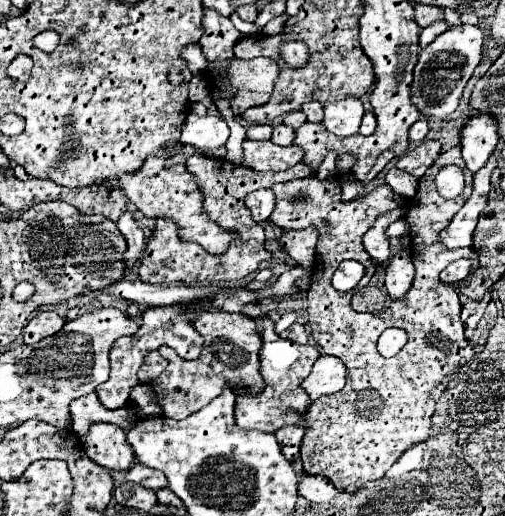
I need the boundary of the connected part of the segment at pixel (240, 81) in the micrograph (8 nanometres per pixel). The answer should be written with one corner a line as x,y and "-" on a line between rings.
254,58
254,60
232,60
230,74
224,78
224,84
218,84
220,90
226,86
234,86
232,98
232,112
240,116
246,108
262,106
268,102
274,82
280,74
280,68
270,58

